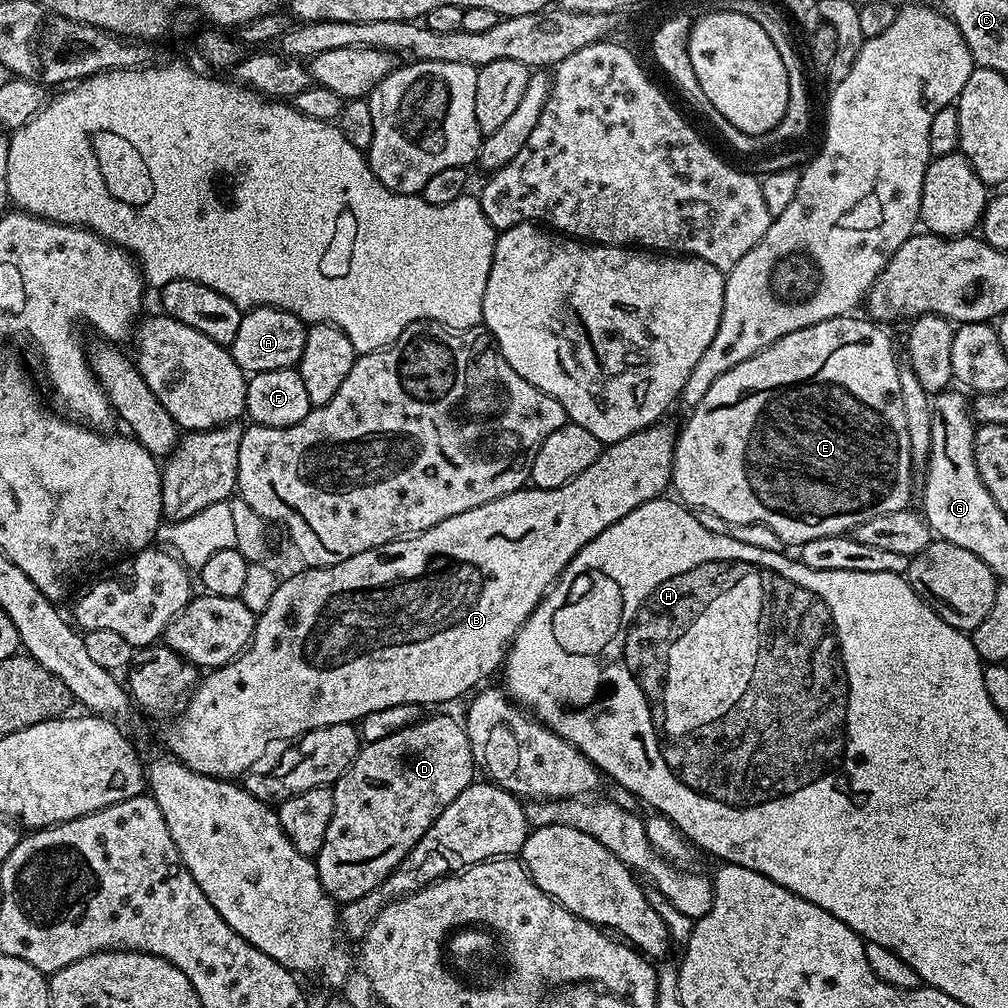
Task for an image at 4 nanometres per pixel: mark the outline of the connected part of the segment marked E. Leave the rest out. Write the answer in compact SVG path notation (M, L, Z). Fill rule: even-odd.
M856 314L835 316L826 322L794 330L781 340L776 340L769 348L763 348L714 378L702 402L698 402L698 406L687 413L688 421L684 429L679 429L676 453L672 459L671 487L676 487L675 495L689 509L701 513L713 512L718 519L728 524L761 524L769 528L782 543L799 546L814 538L851 534L858 526L862 526L862 522L878 518L878 514L890 514L894 510L909 507L914 473L910 434L906 430L906 410L902 408L902 390L898 386L900 364L892 349L891 338L880 329L883 327L871 319L859 320L858 317Z

